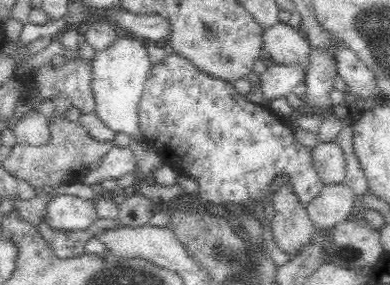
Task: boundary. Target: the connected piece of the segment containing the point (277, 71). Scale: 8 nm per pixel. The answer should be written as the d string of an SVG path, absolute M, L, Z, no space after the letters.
M268 62L267 67L266 71L258 74L256 90L269 101L285 98L288 93L292 93L294 86L303 82L306 77L304 71L292 66L280 66Z

